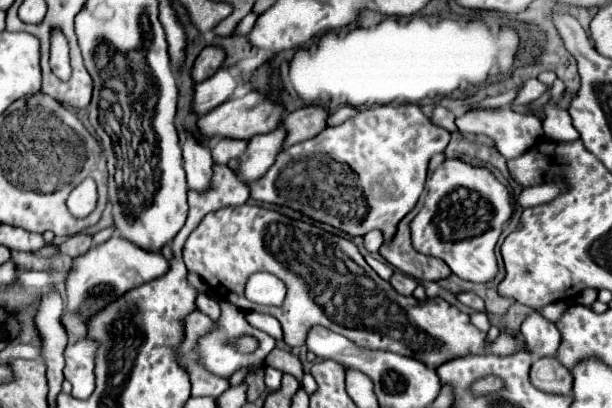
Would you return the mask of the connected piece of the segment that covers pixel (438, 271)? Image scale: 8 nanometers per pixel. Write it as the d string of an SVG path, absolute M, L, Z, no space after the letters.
M424 196L419 199L412 212L402 218L394 242L390 242L390 246L384 244L380 248L380 254L392 266L396 266L398 270L414 276L416 280L422 280L422 278L424 280L442 280L442 278L452 274L448 264L444 260L440 260L440 258L416 252L414 246L412 246L412 240L410 240L410 222L414 220L414 216L418 214L418 210L422 208L423 203Z

